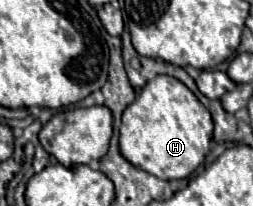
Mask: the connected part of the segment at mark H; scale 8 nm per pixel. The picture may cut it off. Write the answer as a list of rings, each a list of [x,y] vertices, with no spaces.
[[[157,76],[147,82],[135,102],[123,112],[121,154],[137,168],[161,178],[179,180],[193,174],[209,154],[213,120],[197,96],[173,76]]]

